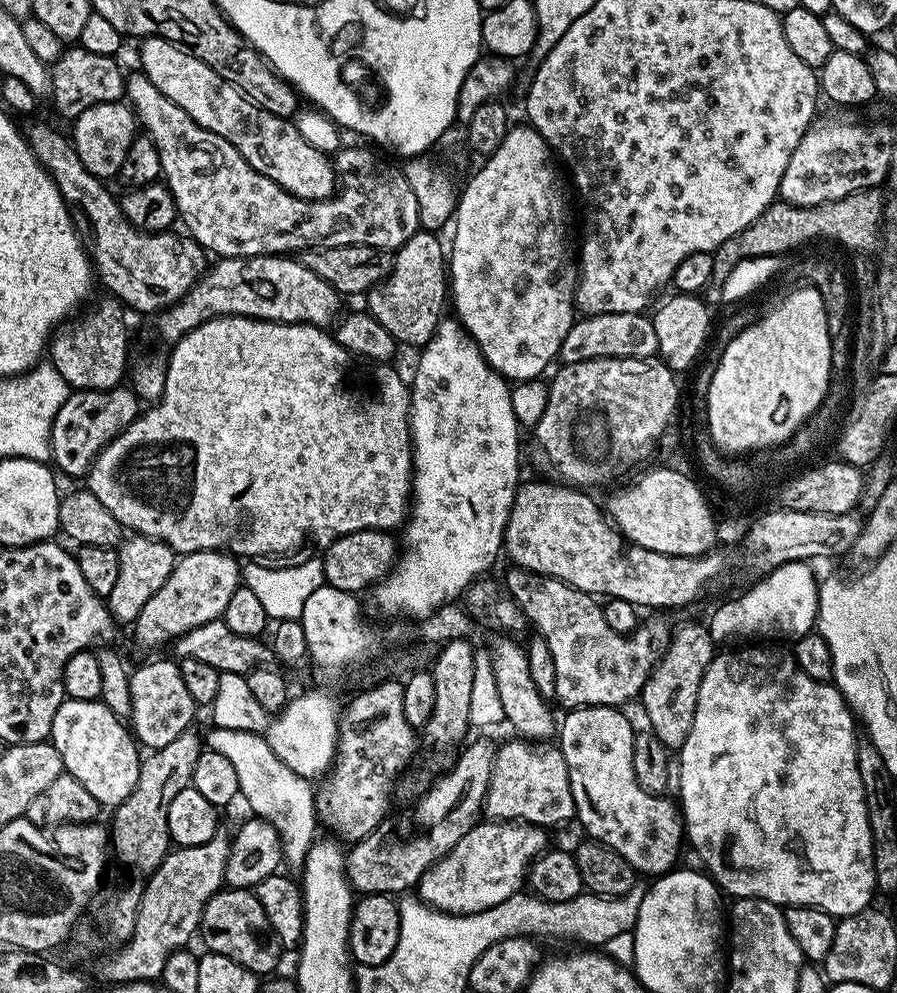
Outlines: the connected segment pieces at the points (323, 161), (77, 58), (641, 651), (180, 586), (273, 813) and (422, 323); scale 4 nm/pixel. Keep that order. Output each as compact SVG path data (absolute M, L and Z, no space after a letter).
M146 36L139 44L139 71L150 78L174 106L182 106L198 126L218 134L218 138L226 138L258 174L266 174L266 178L278 182L282 190L299 200L326 200L337 191L338 177L330 156L315 148L292 125L291 119L262 110L253 100L245 98L239 88L210 70L206 62L194 58L194 54L174 46L166 38Z
M79 46L65 47L64 53L50 68L50 97L52 104L68 118L82 114L95 104L120 102L126 96L126 72L120 69L116 56L90 54L90 50Z
M509 567L503 583L506 585L507 595L516 601L516 605L524 612L529 625L539 635L545 636L550 646L550 654L554 654L554 674L556 675L555 699L565 704L565 709L573 708L615 708L624 706L627 700L635 701L648 676L656 663L664 656L668 643L672 640L673 629L668 628L664 620L648 620L637 627L636 631L623 636L606 623L604 609L598 603L597 597L578 590L566 582L554 579L553 576L543 576L537 572L528 572L525 568Z
M189 552L177 559L170 578L162 590L142 606L134 625L136 640L144 648L156 648L159 644L171 645L179 636L202 626L211 620L219 620L230 602L230 594L242 584L242 564L237 557L219 552Z
M257 739L256 745L248 744L238 756L240 790L239 795L253 808L261 820L270 822L280 839L280 850L285 865L296 870L303 869L304 859L308 857L310 846L318 839L318 821L316 819L316 793L313 785L302 778L276 757L270 750L267 740Z
M418 230L412 237L406 241L402 247L395 249L394 259L392 261L392 273L380 283L374 285L366 293L366 311L368 315L373 316L390 334L396 339L397 345L404 346L409 344L415 350L423 349L425 344L432 341L432 335L436 333L436 327L440 325L444 304L446 308L446 296L440 291L446 288L446 248L440 245L441 237L434 232Z

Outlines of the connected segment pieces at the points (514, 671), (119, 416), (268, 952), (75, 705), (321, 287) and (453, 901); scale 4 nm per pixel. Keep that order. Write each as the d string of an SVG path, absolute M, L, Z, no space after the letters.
M500 638L490 647L492 665L494 666L494 682L498 682L498 698L502 698L504 719L517 737L529 742L548 742L557 735L558 720L552 717L552 708L546 697L534 686L534 678L530 678L528 654L523 647L515 644L515 639Z
M121 386L105 392L73 391L62 402L52 427L51 463L61 477L87 477L98 454L126 426L130 426L141 415L142 401L131 387Z
M225 886L213 894L202 910L198 936L204 939L203 947L207 951L226 954L226 958L234 958L234 962L251 972L272 974L280 964L280 939L274 934L274 926L270 926L270 918L266 918L266 910L262 910L255 891Z
M64 699L54 714L50 743L58 750L64 771L78 778L102 806L120 804L134 790L142 759L138 741L129 725L100 700Z
M281 254L226 256L215 262L217 264L213 268L211 265L178 303L171 304L155 317L156 332L165 340L165 345L175 344L187 332L217 316L250 316L282 324L310 324L323 328L335 321L341 295L299 259Z
M489 819L488 824L484 823L477 822L442 859L426 870L418 885L423 903L452 916L469 916L506 902L506 898L525 887L532 861L549 847L549 833L523 822Z

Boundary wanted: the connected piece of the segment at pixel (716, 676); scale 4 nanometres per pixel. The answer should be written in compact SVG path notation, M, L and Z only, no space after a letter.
M740 646L737 652L720 652L717 651L712 657L710 666L706 670L706 674L702 678L702 690L698 690L698 706L694 710L694 726L690 730L690 734L686 738L686 742L678 749L680 756L680 768L678 764L678 784L680 780L680 796L678 795L678 807L682 813L682 819L686 829L686 840L694 851L700 855L700 860L705 864L707 875L716 881L717 885L725 893L729 892L729 897L739 898L741 896L753 896L759 900L769 900L771 904L781 906L814 906L826 910L831 916L843 918L853 916L864 911L873 903L872 896L876 892L876 879L874 878L874 850L872 849L872 835L870 834L870 822L866 814L866 798L862 790L862 774L858 774L858 758L856 757L856 749L858 747L858 739L856 740L856 724L854 713L849 708L848 703L844 701L844 696L838 691L835 683L815 680L810 678L810 674L806 674L806 670L802 670L798 666L795 655L791 651L788 652L784 648L748 648L752 646Z

